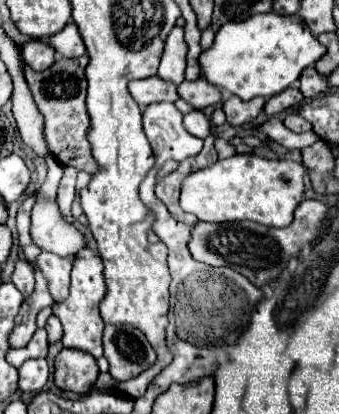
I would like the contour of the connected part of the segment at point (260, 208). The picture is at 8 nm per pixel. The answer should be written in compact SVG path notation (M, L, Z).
M235 154L227 160L191 172L181 182L181 208L207 222L255 220L265 226L283 228L291 224L299 204L295 196L303 196L305 168L293 160L267 160L253 154Z

